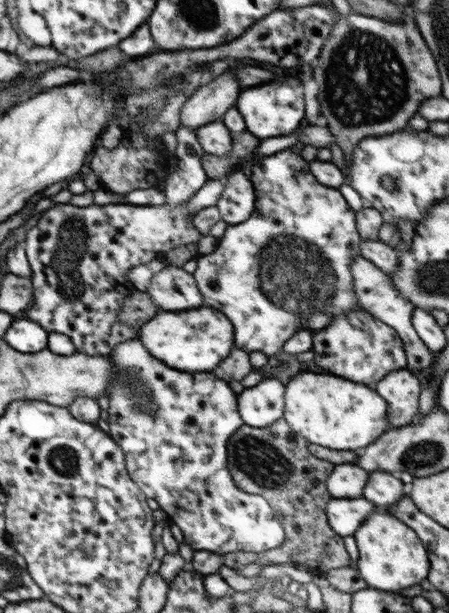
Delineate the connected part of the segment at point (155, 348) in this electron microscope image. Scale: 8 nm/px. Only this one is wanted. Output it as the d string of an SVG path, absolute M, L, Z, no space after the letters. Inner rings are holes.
M205 305L201 307L203 309L191 309L181 313L159 311L151 321L139 328L141 337L138 338L145 341L145 349L149 349L153 357L165 361L165 365L173 369L209 371L229 355L229 349L233 345L233 325L221 311L215 311Z

